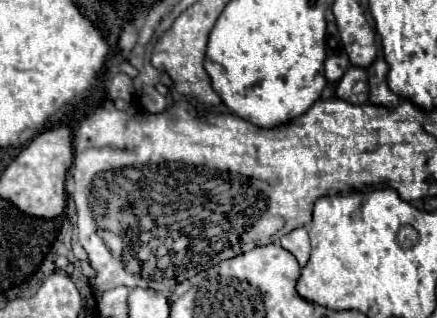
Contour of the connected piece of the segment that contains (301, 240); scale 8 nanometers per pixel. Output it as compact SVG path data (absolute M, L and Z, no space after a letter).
M296 228L290 234L282 236L282 248L288 250L290 254L294 254L294 258L298 260L300 268L306 266L308 256L310 256L310 240L308 240L308 232L306 228Z

